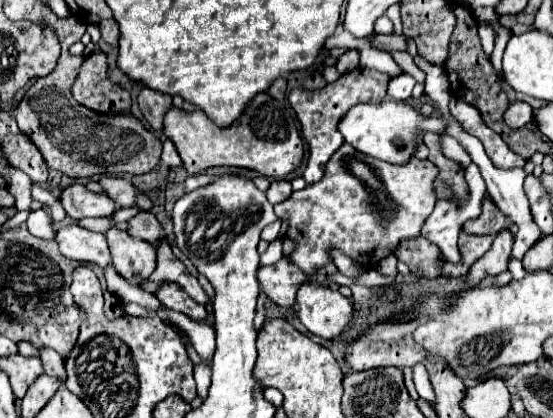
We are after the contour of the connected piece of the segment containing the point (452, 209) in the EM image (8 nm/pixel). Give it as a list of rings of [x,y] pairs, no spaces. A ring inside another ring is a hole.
[[[470,164],[466,168],[466,184],[468,184],[468,198],[464,202],[456,202],[456,200],[438,200],[434,212],[430,214],[430,218],[426,220],[424,228],[422,228],[422,236],[428,238],[432,244],[436,244],[444,256],[448,258],[448,262],[460,262],[460,252],[458,252],[458,238],[461,229],[466,221],[475,219],[480,215],[480,206],[486,198],[486,184],[484,178],[480,176],[480,170],[476,164]]]

